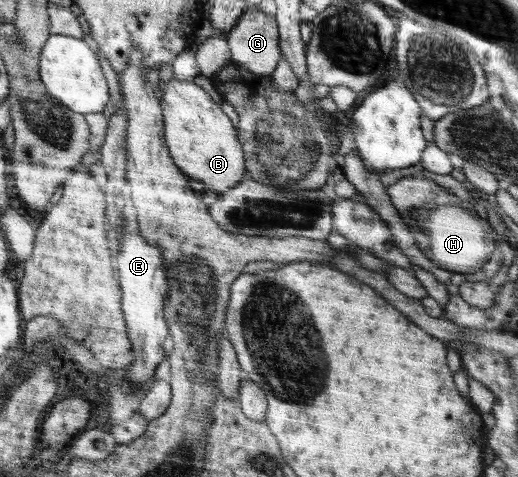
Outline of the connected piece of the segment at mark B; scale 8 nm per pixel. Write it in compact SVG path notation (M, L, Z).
M172 78L167 84L158 82L163 92L160 108L164 121L164 138L169 154L174 164L189 178L201 180L207 190L214 190L223 194L234 188L244 176L245 158L242 146L237 138L237 129L232 120L224 114L220 106L200 86L192 81L178 81Z

